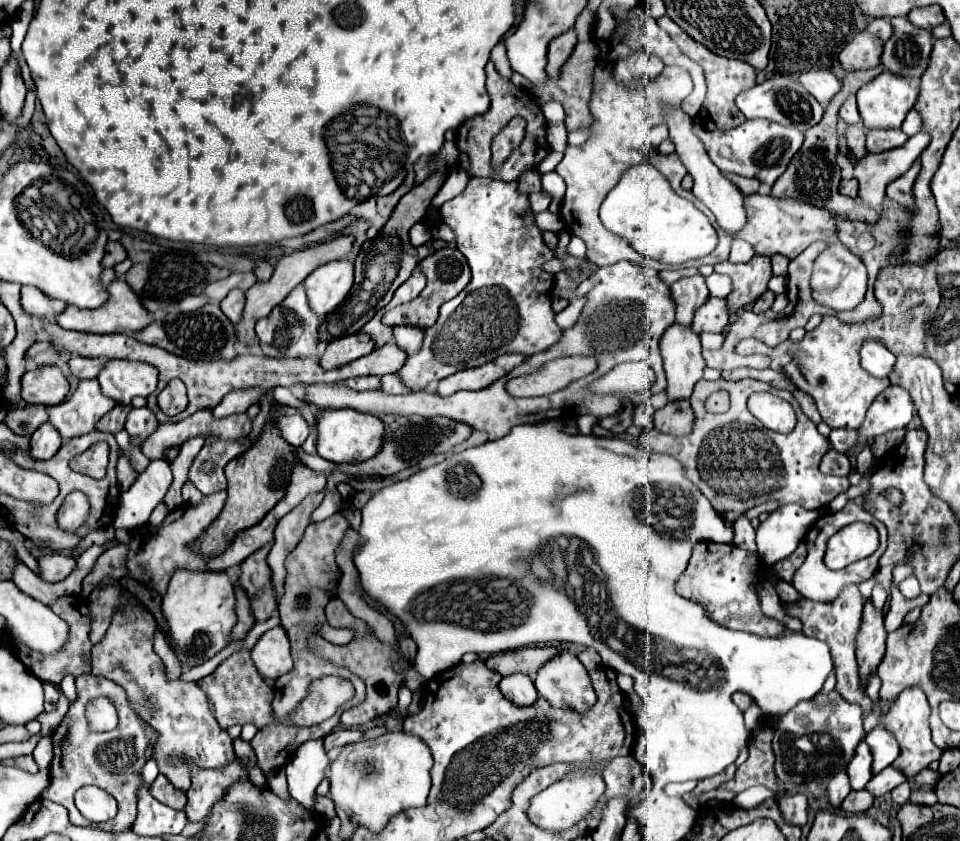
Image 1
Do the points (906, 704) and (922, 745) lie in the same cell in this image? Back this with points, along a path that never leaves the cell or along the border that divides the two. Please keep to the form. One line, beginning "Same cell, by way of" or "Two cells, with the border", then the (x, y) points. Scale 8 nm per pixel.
Same cell, by way of (924, 744)

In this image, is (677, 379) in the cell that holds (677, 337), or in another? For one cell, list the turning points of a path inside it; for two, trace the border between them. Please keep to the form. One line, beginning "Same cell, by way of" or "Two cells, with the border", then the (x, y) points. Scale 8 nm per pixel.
Same cell, by way of (677, 358)

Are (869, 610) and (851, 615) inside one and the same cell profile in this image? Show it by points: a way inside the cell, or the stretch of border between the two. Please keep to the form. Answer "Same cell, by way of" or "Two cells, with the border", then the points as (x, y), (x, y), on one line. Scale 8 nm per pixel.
Two cells, with the border (861, 679), (858, 666), (858, 659), (856, 656), (856, 648), (858, 632), (860, 631), (862, 625), (863, 609), (867, 601)

